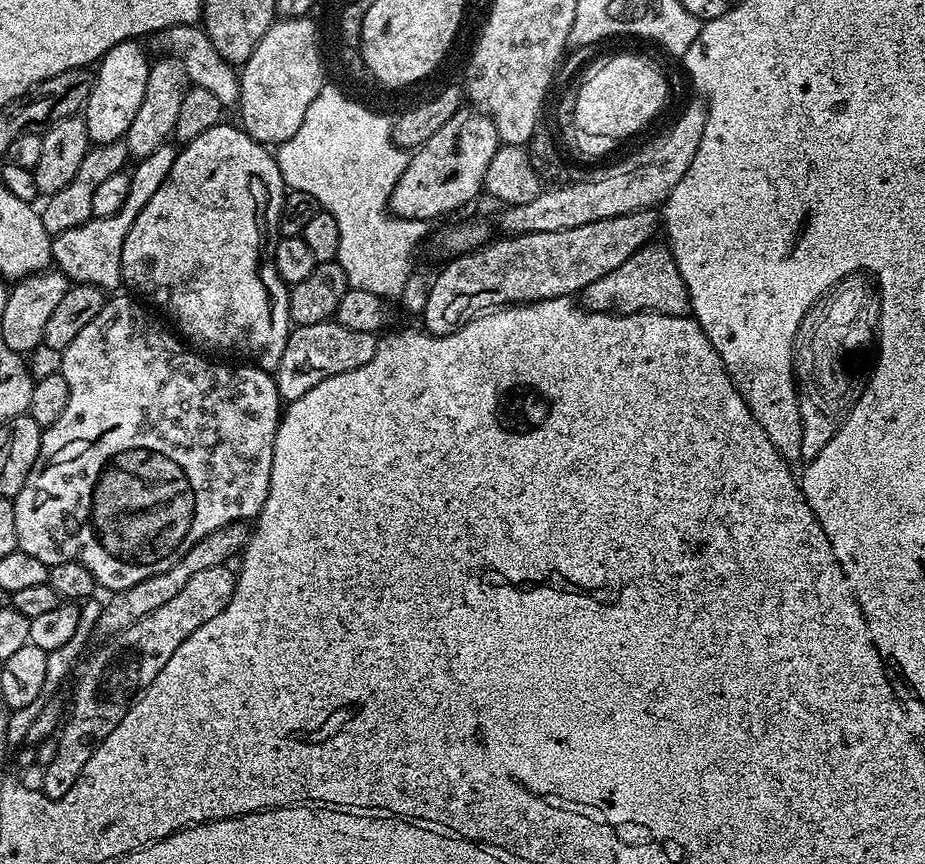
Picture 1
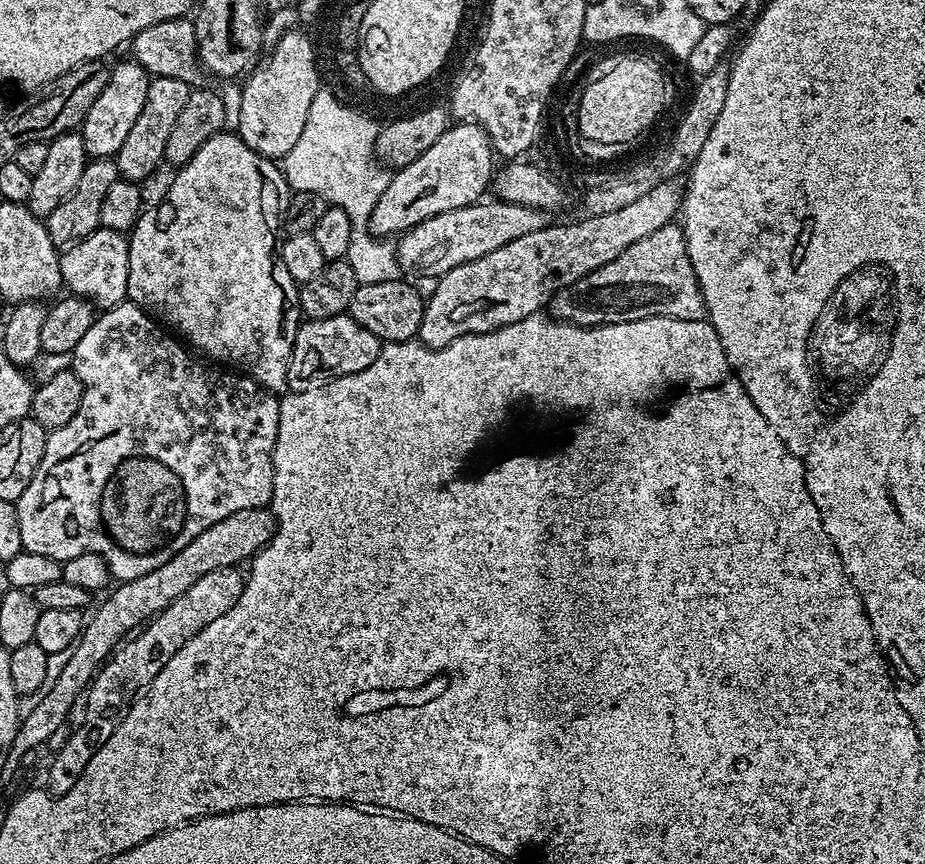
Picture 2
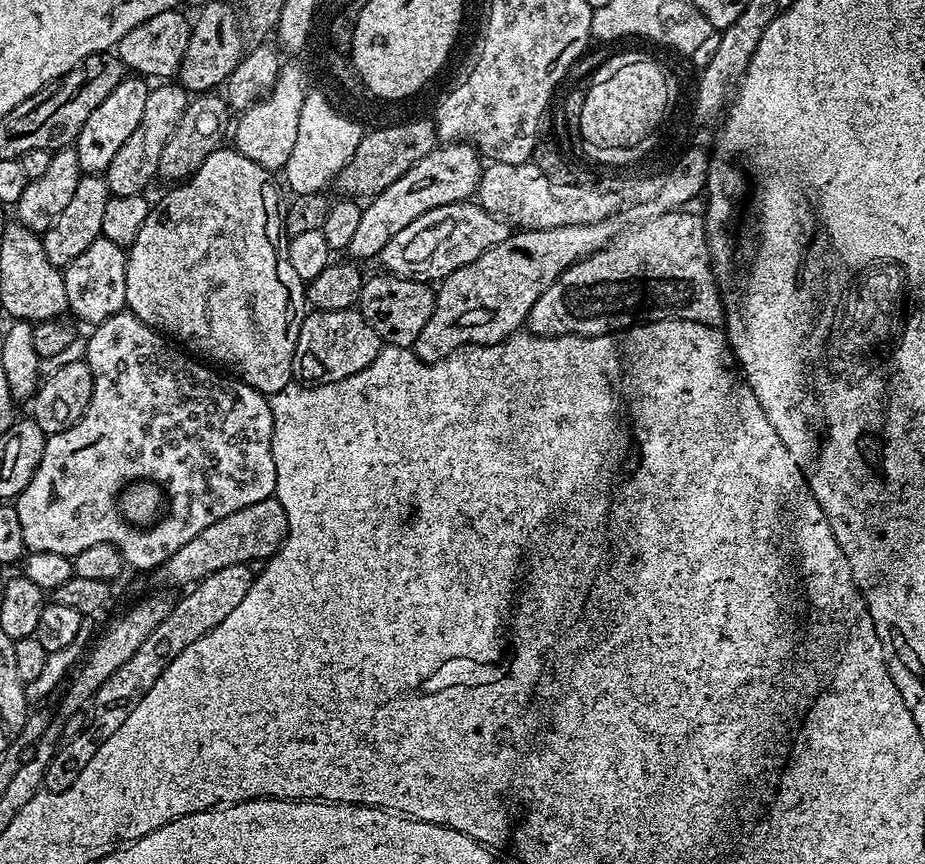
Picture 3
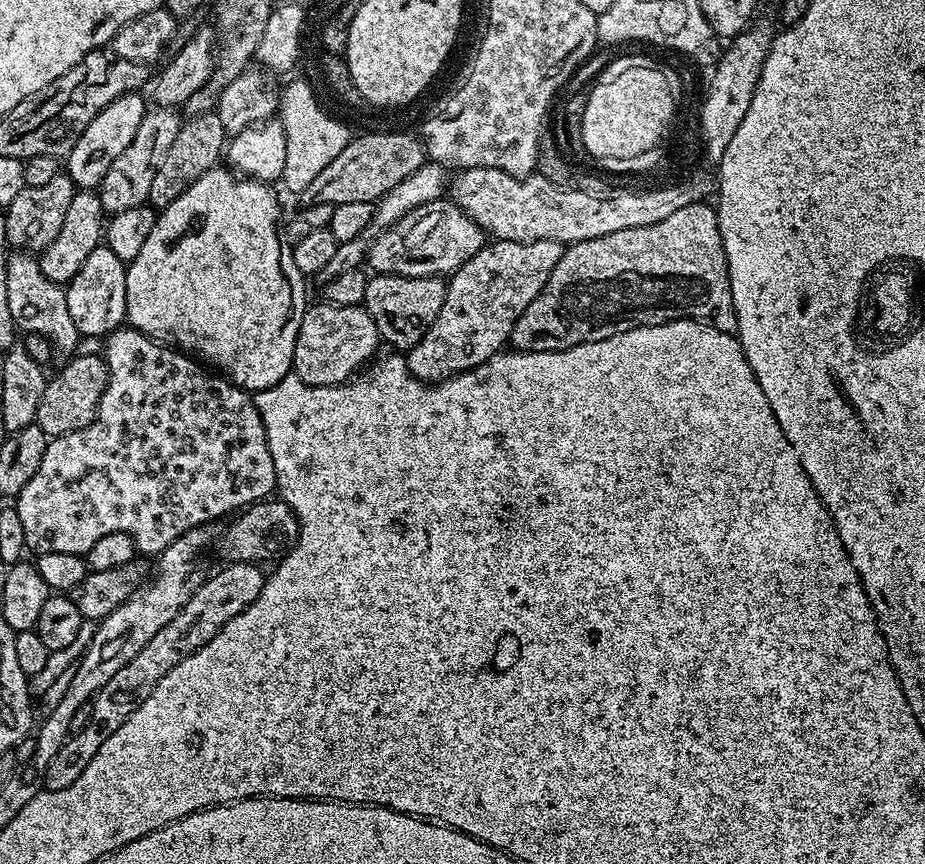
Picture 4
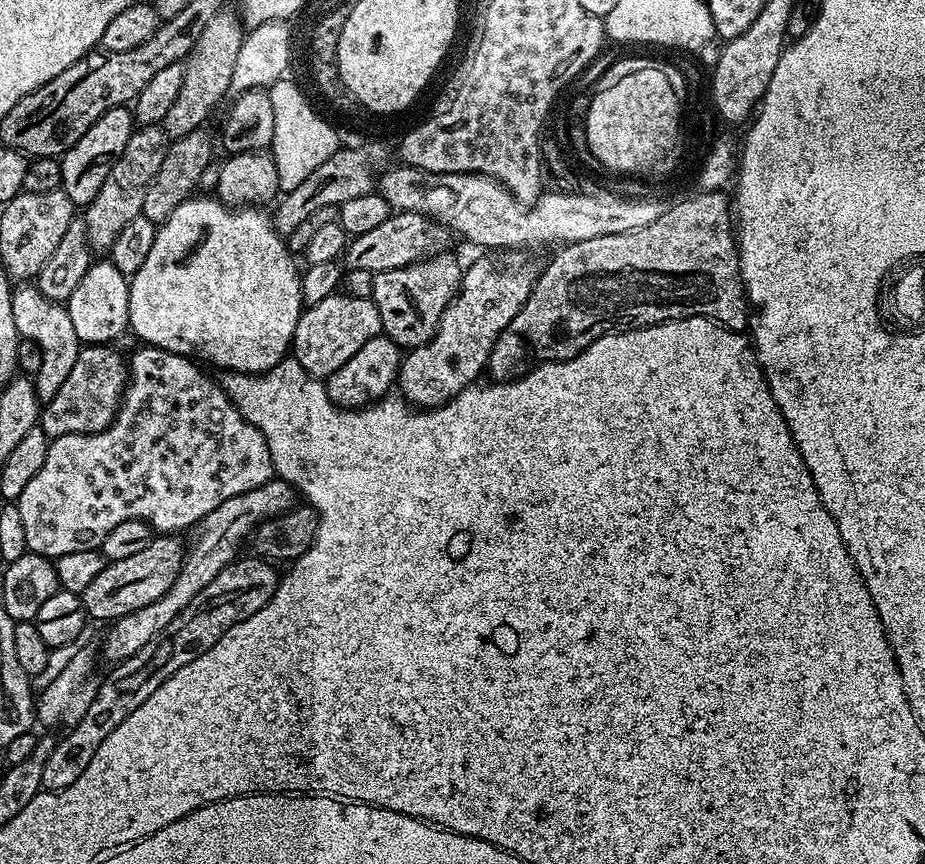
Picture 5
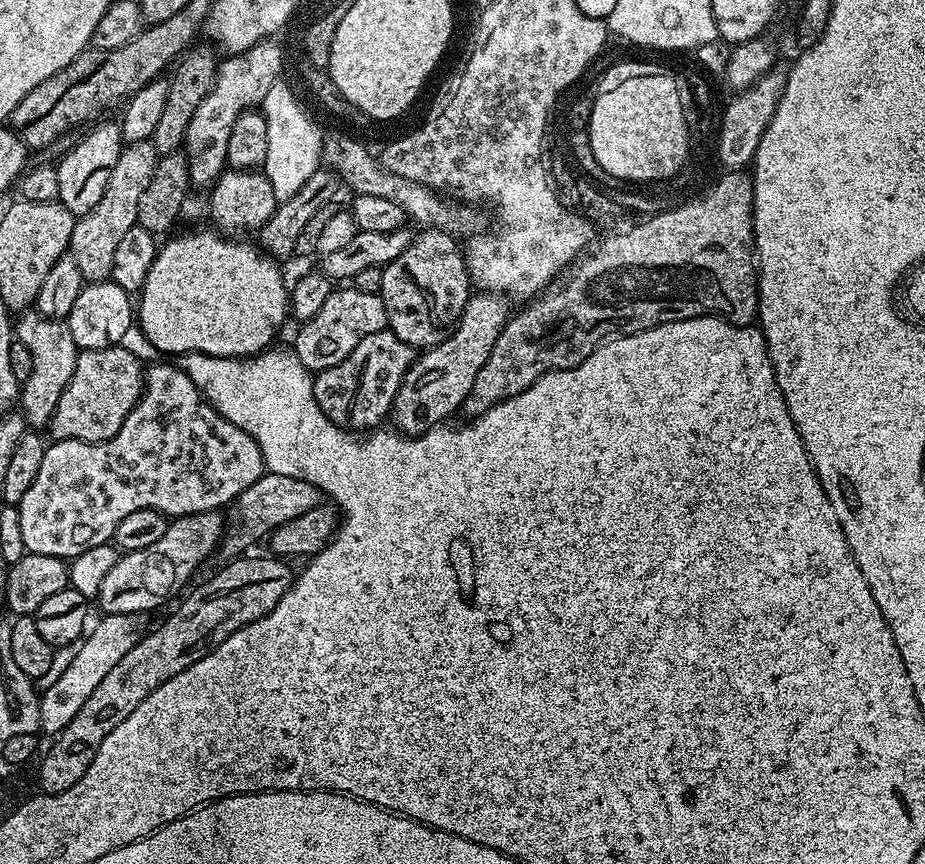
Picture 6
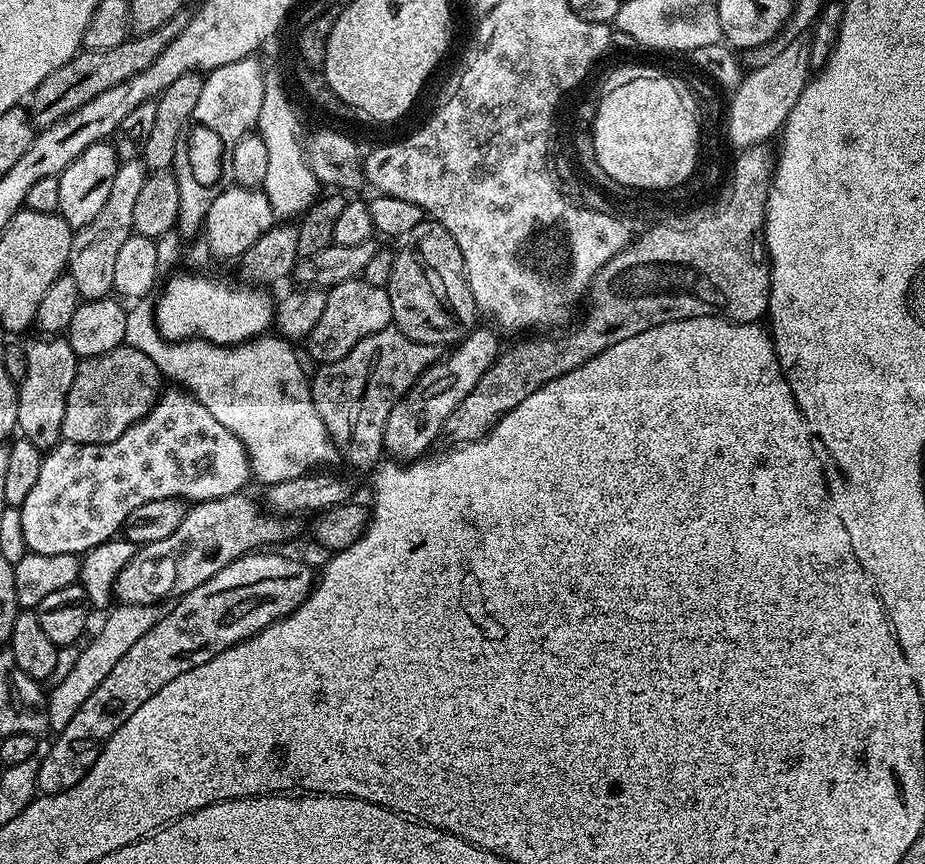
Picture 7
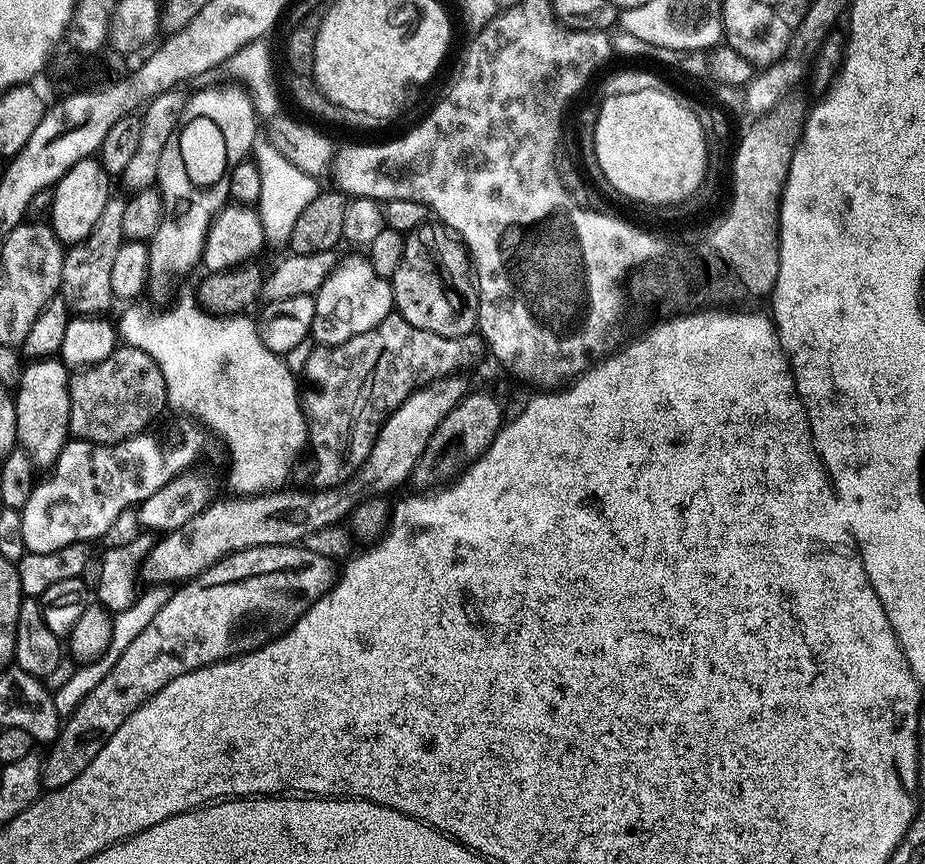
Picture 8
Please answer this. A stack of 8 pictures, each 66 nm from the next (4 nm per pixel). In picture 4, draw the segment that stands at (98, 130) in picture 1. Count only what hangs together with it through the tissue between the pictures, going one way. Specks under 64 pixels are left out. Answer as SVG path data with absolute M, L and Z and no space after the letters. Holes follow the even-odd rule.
M127 92L120 98L114 98L114 102L110 102L110 106L101 110L94 118L94 122L90 122L86 130L82 130L78 142L74 142L66 157L68 163L66 175L72 179L77 189L99 189L102 178L106 178L106 170L114 166L114 158L118 158L118 154L122 154L126 146L130 146L146 111L146 103L144 104L142 97L140 92Z

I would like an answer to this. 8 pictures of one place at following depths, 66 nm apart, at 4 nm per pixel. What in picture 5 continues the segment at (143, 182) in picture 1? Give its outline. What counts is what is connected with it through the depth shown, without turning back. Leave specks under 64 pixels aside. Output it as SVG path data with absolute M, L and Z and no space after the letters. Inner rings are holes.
M100 258L90 264L86 274L83 275L81 282L75 287L66 303L70 322L74 325L74 334L78 334L81 345L111 345L116 342L112 340L118 339L123 332L129 331L128 281L129 277L120 273L108 258Z

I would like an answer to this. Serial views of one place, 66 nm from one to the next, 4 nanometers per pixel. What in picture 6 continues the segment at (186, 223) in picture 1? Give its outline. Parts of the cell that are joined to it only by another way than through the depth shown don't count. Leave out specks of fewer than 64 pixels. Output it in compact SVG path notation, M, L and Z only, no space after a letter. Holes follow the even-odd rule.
M204 228L185 236L173 235L168 238L173 240L159 245L145 284L138 293L138 327L157 353L257 356L264 349L273 347L275 340L272 339L279 334L284 319L289 319L290 288L287 283L284 285L281 265L255 243L247 244L244 241L247 239L216 232Z

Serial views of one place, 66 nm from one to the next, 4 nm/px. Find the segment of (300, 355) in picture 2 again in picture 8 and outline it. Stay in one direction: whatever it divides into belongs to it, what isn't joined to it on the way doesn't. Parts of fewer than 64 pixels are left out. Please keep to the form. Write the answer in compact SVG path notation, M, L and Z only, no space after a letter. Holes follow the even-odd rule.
M391 279L384 284L328 284L324 281L315 297L311 339L325 348L345 344L358 334L366 334L366 330L378 326L394 312Z

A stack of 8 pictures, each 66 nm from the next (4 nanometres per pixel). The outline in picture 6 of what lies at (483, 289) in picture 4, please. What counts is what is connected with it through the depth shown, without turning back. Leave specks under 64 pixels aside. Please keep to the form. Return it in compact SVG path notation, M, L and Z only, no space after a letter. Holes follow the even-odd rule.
M480 290L469 295L464 312L448 337L413 359L390 413L390 420L403 435L422 436L431 428L443 425L447 416L463 409L466 394L470 394L474 378L478 378L478 370L486 366L486 358L490 358L490 350L494 350L494 342L498 342L498 334L502 334L504 323L508 321L508 307L509 301L498 292Z

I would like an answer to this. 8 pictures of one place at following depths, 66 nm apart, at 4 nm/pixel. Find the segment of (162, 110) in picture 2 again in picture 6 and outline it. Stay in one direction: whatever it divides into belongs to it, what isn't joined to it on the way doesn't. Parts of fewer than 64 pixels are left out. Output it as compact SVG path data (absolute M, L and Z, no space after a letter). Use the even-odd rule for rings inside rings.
M149 141L128 144L114 165L114 170L110 170L110 182L106 182L102 199L95 204L94 210L90 210L90 214L77 219L70 255L78 264L84 282L107 280L111 277L117 245L120 245L121 239L129 233L130 228L137 225L138 201L142 199L146 186L150 186L150 178L154 178L157 159L156 148Z

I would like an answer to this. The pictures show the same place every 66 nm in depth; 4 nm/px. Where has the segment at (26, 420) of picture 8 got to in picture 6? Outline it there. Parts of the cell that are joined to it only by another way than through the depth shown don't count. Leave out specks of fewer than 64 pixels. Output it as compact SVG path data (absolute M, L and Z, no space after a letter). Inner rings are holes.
M37 310L25 311L15 321L14 336L15 339L26 342L26 346L30 346L30 355L34 358L30 378L23 380L20 385L19 411L24 413L33 429L47 429L54 414L54 406L58 406L58 398L62 398L66 382L70 382L70 378L74 375L78 355L76 343L64 320L51 320Z

